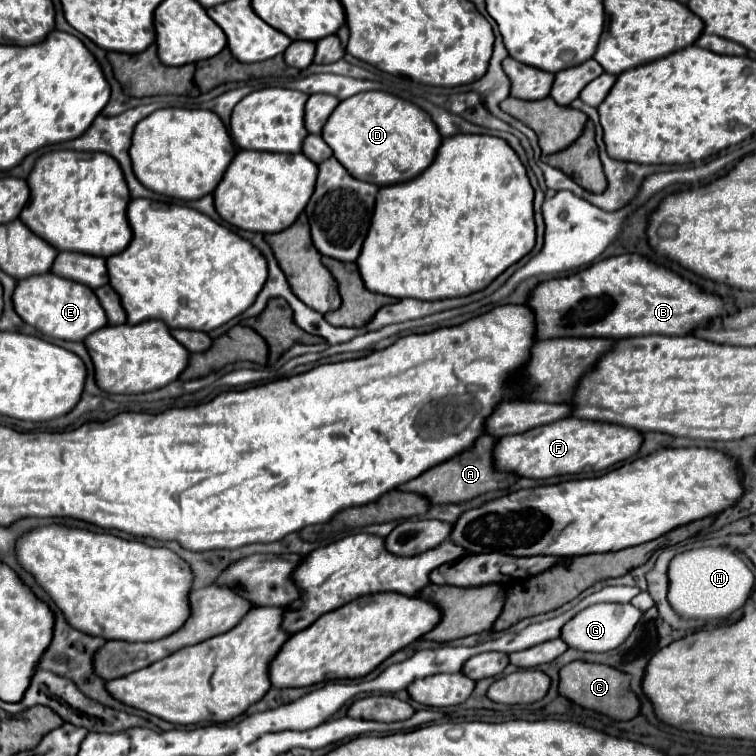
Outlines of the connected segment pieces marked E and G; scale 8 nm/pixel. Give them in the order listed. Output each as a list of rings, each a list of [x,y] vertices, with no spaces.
[[[43,274],[43,276],[31,276],[27,280],[19,280],[13,294],[13,304],[15,304],[15,312],[27,324],[37,328],[45,336],[59,340],[81,342],[89,334],[109,324],[105,310],[99,306],[99,298],[89,286],[73,280],[65,280],[57,274]]]
[[[593,604],[573,616],[561,630],[561,638],[569,644],[569,648],[577,648],[583,652],[607,652],[621,646],[627,640],[627,634],[639,622],[639,614],[643,614],[633,604]]]

